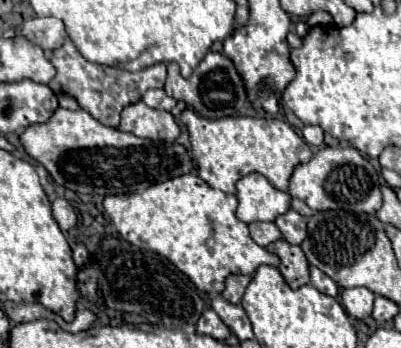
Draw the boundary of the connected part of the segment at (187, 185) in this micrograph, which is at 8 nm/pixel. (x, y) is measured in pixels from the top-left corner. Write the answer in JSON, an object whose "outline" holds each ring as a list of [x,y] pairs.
{"outline":[[[194,172],[154,184],[154,186],[146,188],[144,192],[106,196],[102,204],[104,204],[104,210],[106,210],[112,226],[116,228],[116,232],[120,234],[122,240],[126,240],[138,248],[158,252],[160,256],[168,258],[180,272],[184,272],[190,278],[190,282],[198,290],[202,290],[206,294],[220,294],[224,290],[224,280],[230,274],[252,276],[260,264],[268,264],[274,268],[280,264],[280,258],[276,254],[270,254],[266,248],[258,246],[250,238],[248,226],[236,218],[236,206],[238,206],[236,196],[220,192],[220,190],[212,190]]]}

